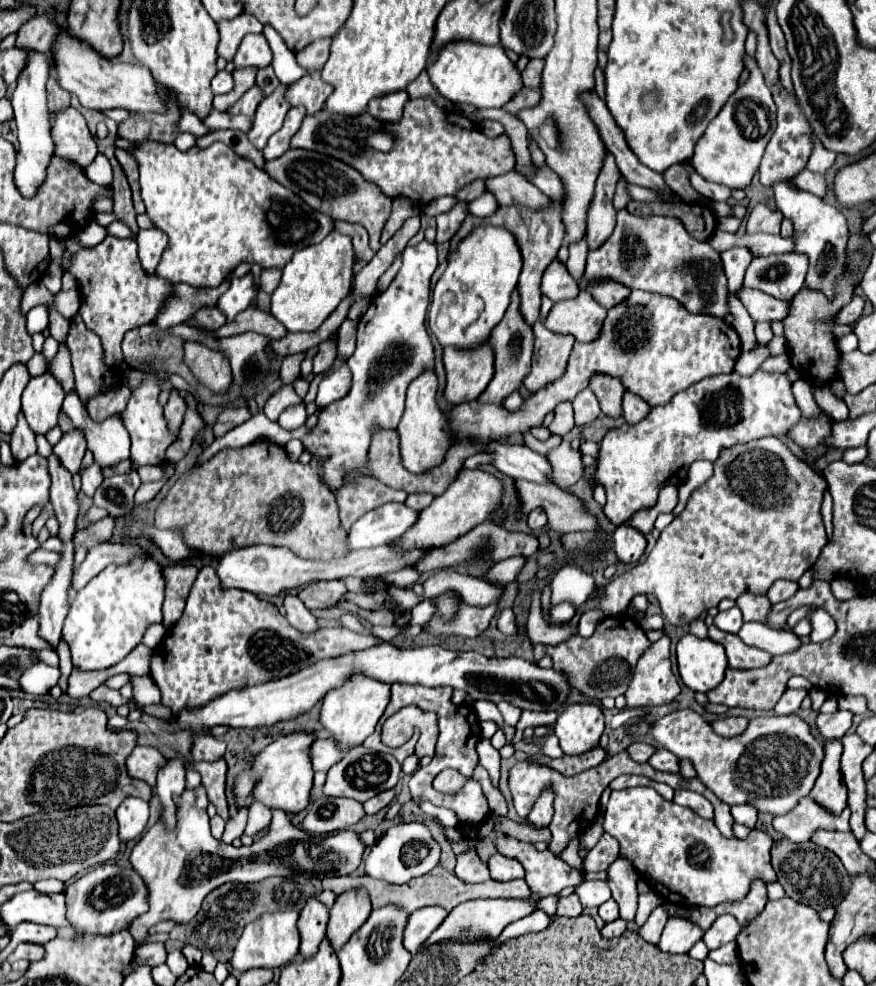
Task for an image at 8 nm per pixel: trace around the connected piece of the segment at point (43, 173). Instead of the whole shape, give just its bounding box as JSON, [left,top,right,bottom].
[11,53,55,197]

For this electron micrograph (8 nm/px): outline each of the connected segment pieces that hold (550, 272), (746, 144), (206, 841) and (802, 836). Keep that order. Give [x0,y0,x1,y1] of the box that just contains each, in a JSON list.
[[541,259,579,303],[691,56,775,189],[129,787,365,943],[773,797,849,843]]

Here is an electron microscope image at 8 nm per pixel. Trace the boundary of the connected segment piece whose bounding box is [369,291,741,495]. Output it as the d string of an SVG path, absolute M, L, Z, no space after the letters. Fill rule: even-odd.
M631 291L627 301L619 303L615 309L609 309L599 339L587 345L575 343L563 377L529 395L519 411L511 413L501 405L479 401L457 405L453 413L449 413L449 419L459 441L447 451L443 465L431 469L431 473L415 477L413 473L407 473L403 467L399 467L399 437L393 429L379 429L379 433L375 433L369 449L369 465L373 475L391 489L403 489L409 495L439 495L457 477L463 461L475 453L481 453L487 441L509 433L525 433L541 425L543 417L549 411L555 411L559 403L573 401L579 391L587 389L593 375L617 377L627 391L635 393L637 397L643 397L643 401L647 401L651 407L657 407L669 403L675 393L687 389L689 385L705 377L731 373L739 353L739 335L725 321L707 315L691 315L677 301L669 301L669 297Z

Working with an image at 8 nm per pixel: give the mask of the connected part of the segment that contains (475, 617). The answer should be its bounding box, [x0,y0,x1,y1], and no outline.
[429,599,497,637]

